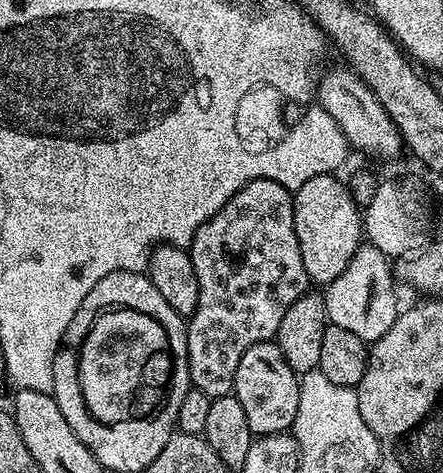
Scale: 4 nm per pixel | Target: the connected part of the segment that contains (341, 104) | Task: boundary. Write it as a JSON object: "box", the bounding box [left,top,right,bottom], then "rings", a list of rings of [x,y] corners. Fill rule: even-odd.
{"box":[314,70,402,158],"rings":[[[328,70],[318,78],[314,94],[318,99],[319,109],[325,110],[338,124],[346,136],[353,151],[361,150],[364,154],[377,154],[380,158],[396,158],[402,154],[402,139],[392,117],[382,108],[374,92],[353,70]],[[320,98],[320,102],[319,102]]]}

